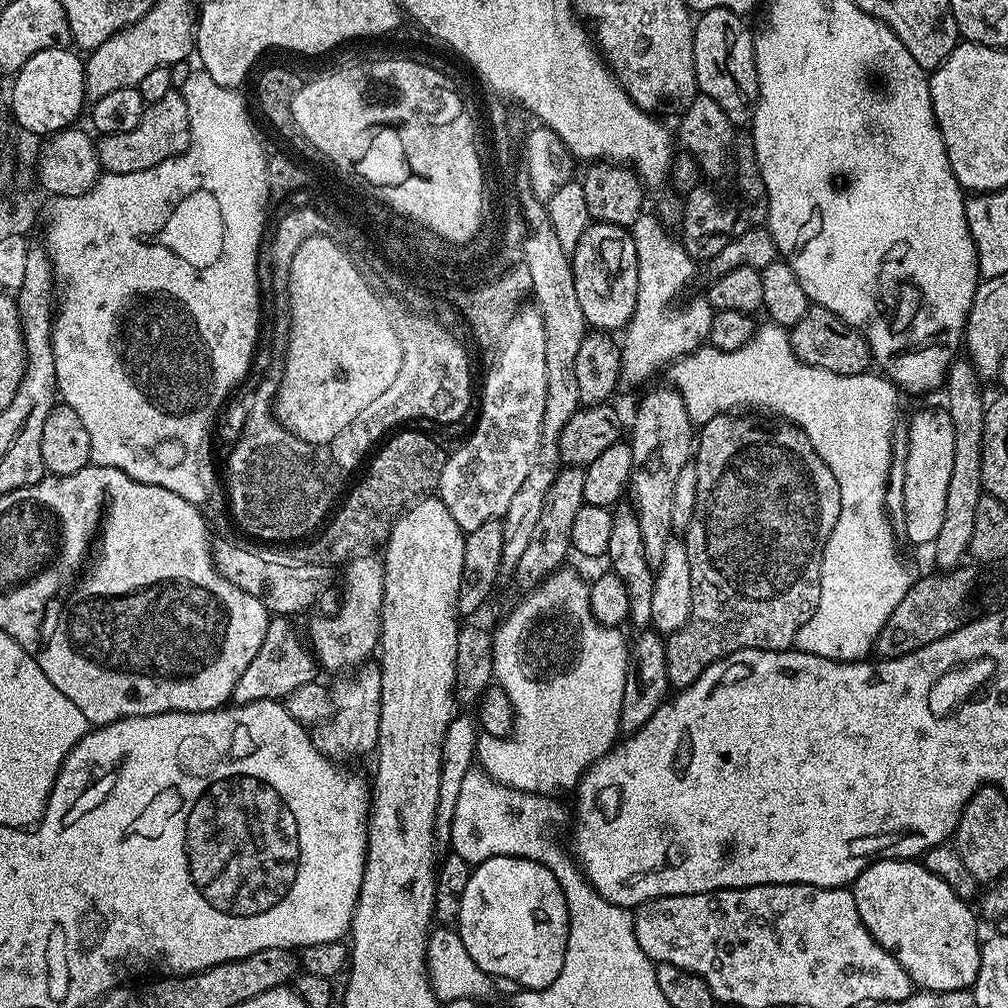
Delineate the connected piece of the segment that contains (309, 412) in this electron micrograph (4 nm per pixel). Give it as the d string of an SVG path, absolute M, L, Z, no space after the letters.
M328 234L306 238L306 242L302 242L302 246L298 246L298 250L294 254L294 262L290 262L290 274L286 283L288 312L292 315L292 325L286 329L286 335L292 339L292 352L288 352L288 376L284 376L284 388L280 388L280 416L284 416L285 425L296 427L301 435L309 434L312 440L320 435L328 440L328 436L332 436L332 432L336 432L339 428L344 429L349 422L354 422L354 418L358 418L358 414L362 414L362 410L366 410L366 406L370 406L370 402L374 398L378 398L378 394L386 389L389 381L392 381L393 366L402 362L398 334L394 326L390 326L390 318L384 308L383 299L379 295L376 297L375 290L377 291L377 289L373 287L370 280L370 285L368 285L368 280L360 273L359 266L332 240L335 239Z

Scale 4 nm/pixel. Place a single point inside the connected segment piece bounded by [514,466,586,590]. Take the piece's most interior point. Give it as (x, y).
(549, 546)

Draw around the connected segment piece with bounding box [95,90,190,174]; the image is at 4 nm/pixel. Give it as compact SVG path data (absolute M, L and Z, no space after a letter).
M173 90L166 94L166 98L145 107L142 122L138 122L134 130L109 136L101 135L99 139L95 141L96 153L100 159L100 167L105 173L130 174L146 170L150 166L158 166L171 156L179 156L186 151L190 140L190 118L183 95Z

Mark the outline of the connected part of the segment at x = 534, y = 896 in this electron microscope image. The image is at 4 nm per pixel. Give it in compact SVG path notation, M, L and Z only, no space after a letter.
M517 856L486 858L486 862L472 868L472 877L466 882L466 890L462 890L458 931L466 950L470 950L470 958L474 958L474 962L478 962L480 969L488 973L489 976L493 978L501 976L504 980L513 980L514 983L520 984L516 986L524 990L550 986L562 970L562 962L566 958L566 950L568 949L568 911L566 910L566 902L560 889L560 883L556 881L550 870L546 870L546 866L542 866L534 858L518 858Z

